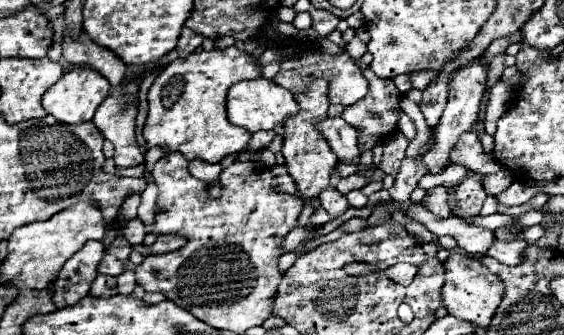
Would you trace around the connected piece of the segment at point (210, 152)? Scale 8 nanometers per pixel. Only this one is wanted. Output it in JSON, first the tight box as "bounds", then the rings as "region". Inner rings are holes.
{"bounds":[142,46,262,164],"region":[[[236,46],[192,52],[186,58],[170,62],[162,74],[158,74],[148,92],[150,110],[142,130],[148,148],[162,146],[172,152],[182,152],[186,160],[202,158],[212,164],[220,162],[228,154],[242,152],[252,134],[230,124],[226,116],[226,94],[232,84],[258,76],[262,76],[258,60]]]}

